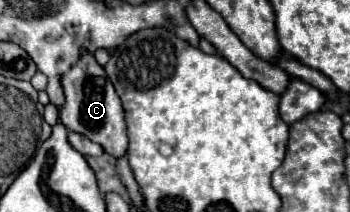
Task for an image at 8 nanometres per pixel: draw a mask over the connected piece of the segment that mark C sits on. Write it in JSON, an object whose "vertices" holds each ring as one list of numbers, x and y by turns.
{"vertices":[[92,54,82,56,64,76,62,86,66,94,66,104,60,110,60,122,88,140,100,144,106,154,112,158,122,158,128,152,128,136,126,136,126,122,124,122,124,110,120,104,120,98,106,76,104,68,96,64]]}

